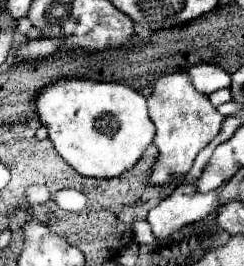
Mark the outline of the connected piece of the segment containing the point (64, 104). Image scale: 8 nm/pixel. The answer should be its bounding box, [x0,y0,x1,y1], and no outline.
[35,77,155,179]

